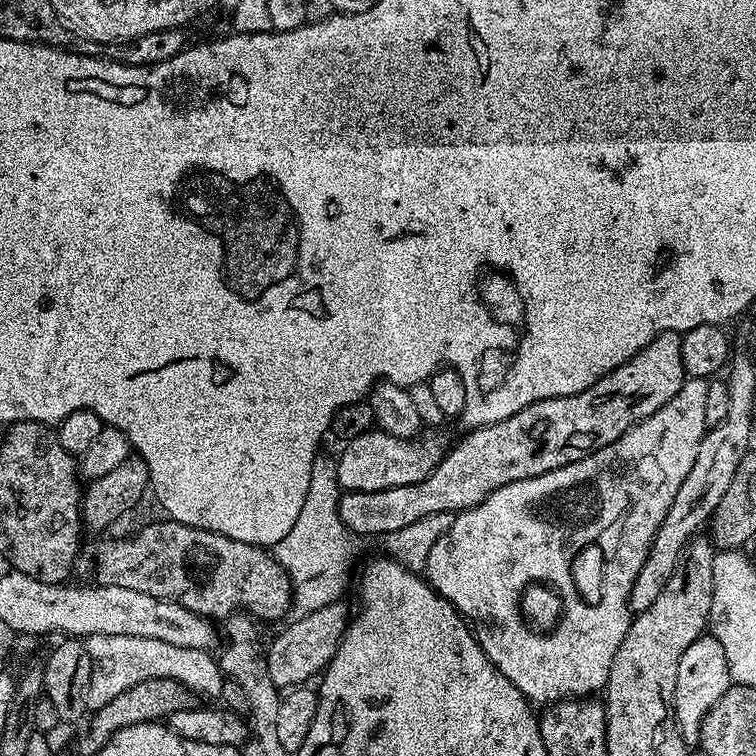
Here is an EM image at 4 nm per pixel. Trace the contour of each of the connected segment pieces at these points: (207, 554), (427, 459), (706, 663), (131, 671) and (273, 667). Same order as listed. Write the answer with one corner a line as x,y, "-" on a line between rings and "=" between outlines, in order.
163,519
138,529
125,540
104,540
93,548
85,547
76,557
75,575
93,576
96,584
126,586
126,590
169,600
209,618
247,613
260,621
289,615
292,583
269,549
=
374,428
372,431
358,438
347,441
343,445
343,452
337,457
334,468
334,478
337,485
347,492
373,492
374,490
393,489
394,486
408,486
411,483
420,482
428,477
434,466
437,465
444,453
444,446
436,438
424,438
420,436
413,439
396,438
384,431
=
705,634
699,636
694,642
690,642
690,646
686,646
686,654
682,654
682,658
678,662
678,682
674,682
674,702
672,703
672,709
676,715
676,725
680,728
685,744
699,745
700,727
706,714
714,706
714,702
718,702
718,698
722,698
722,694
726,694
726,690
731,687
733,687
733,683
730,678
730,662
726,662
726,650
722,650
718,638
=
94,634
83,641
92,659
92,674
97,685
104,684
104,700
118,698
122,690
138,686
147,680
168,678
193,689
197,697
219,697
225,677
219,667
208,669
204,664
192,664
194,654
189,648
170,646
170,642
160,642
158,638
138,638
137,636
115,636
114,634
=
344,602
327,604
322,610
314,610
305,616
295,617
266,648
268,657
268,669
270,670
270,682
281,690
291,690
307,685
308,680
319,677
327,668
332,656
338,650
344,631
348,628
350,608

